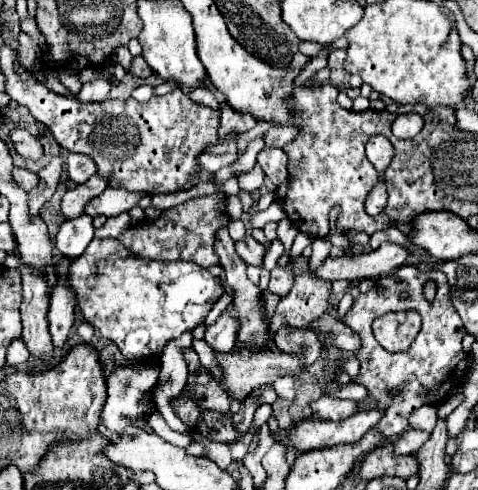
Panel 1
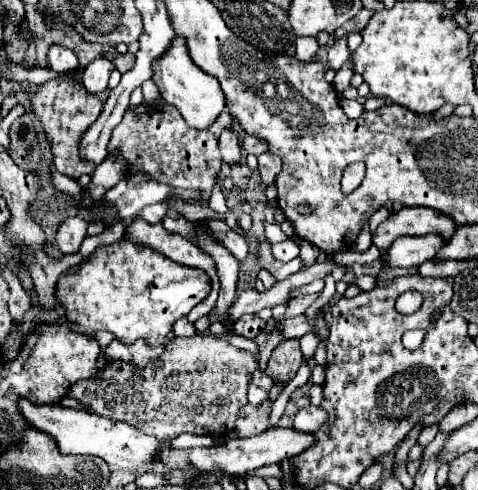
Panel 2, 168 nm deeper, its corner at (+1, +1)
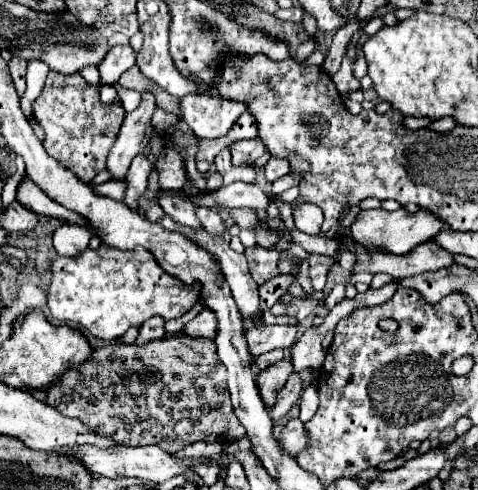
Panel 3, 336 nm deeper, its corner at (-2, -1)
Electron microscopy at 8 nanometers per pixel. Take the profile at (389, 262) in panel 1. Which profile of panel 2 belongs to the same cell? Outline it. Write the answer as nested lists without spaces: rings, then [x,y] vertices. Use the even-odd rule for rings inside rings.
[[[439,235],[425,237],[405,237],[395,239],[389,251],[385,251],[383,263],[389,267],[413,267],[435,257],[435,253],[445,245]]]

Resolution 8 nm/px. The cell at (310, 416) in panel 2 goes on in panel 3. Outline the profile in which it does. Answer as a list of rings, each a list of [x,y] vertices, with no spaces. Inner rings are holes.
[[[290,419],[284,425],[278,441],[280,441],[280,447],[284,449],[284,453],[288,453],[292,457],[296,453],[300,453],[306,447],[306,443],[308,443],[308,437],[306,437],[306,431],[304,431],[302,421],[300,419]]]

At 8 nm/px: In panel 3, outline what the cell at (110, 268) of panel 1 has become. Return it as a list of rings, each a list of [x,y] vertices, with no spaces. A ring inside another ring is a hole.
[[[102,245],[96,251],[86,249],[76,257],[56,255],[50,271],[52,283],[46,295],[52,317],[78,323],[104,341],[122,337],[130,327],[142,325],[154,315],[166,321],[178,319],[200,299],[200,285],[188,287],[178,277],[164,273],[148,249],[122,251]]]

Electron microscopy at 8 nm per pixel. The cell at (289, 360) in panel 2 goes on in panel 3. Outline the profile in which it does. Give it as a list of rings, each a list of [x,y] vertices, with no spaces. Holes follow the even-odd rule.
[[[284,357],[282,361],[278,361],[276,365],[264,369],[258,375],[256,385],[260,389],[260,397],[264,397],[264,405],[268,405],[268,409],[272,409],[272,405],[276,403],[276,395],[284,387],[284,383],[286,383],[286,379],[292,371],[294,371],[292,361],[288,357]]]

